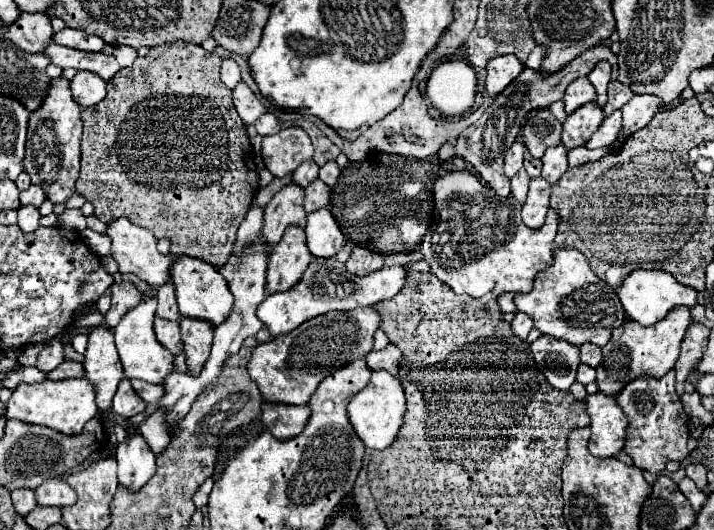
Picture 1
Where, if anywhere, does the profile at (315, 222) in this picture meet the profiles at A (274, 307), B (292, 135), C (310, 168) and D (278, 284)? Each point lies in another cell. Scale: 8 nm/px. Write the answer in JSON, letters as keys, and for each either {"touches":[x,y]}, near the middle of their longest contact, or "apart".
{"A":{"touches":[324,257]},"B":"apart","C":"apart","D":{"touches":[306,243]}}

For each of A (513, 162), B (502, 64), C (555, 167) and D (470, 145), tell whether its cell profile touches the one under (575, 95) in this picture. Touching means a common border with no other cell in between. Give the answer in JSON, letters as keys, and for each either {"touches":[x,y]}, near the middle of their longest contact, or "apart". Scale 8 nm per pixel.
{"A":"apart","B":"apart","C":"apart","D":{"touches":[570,83]}}

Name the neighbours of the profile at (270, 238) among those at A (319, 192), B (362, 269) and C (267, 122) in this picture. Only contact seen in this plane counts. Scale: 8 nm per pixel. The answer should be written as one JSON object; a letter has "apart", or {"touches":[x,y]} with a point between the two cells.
{"A":{"touches":[303,201]},"B":"apart","C":"apart"}

